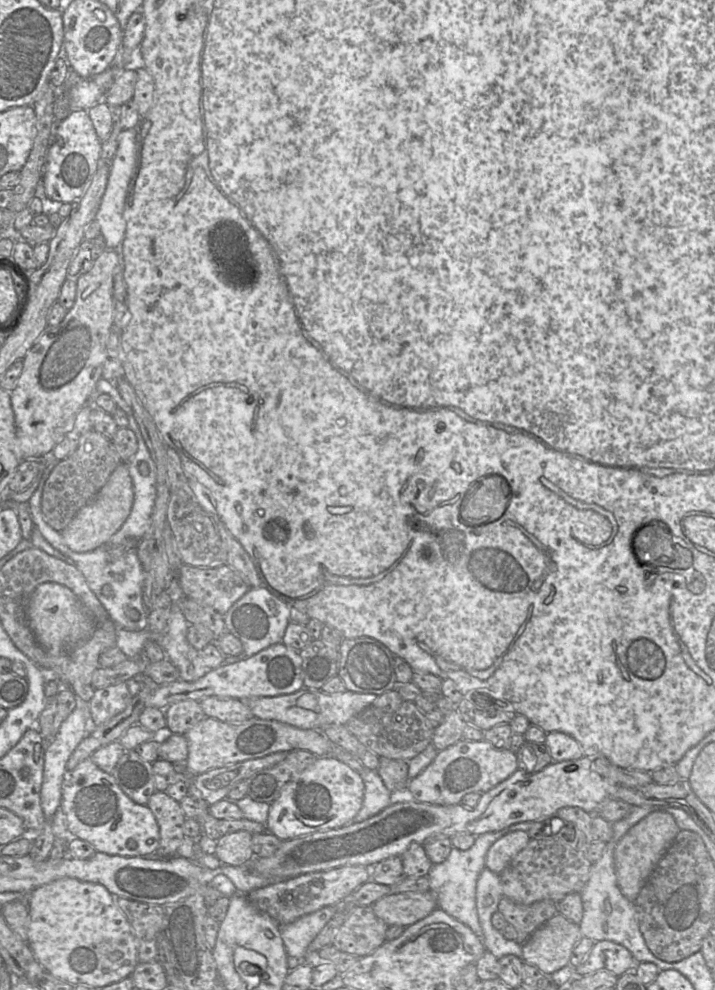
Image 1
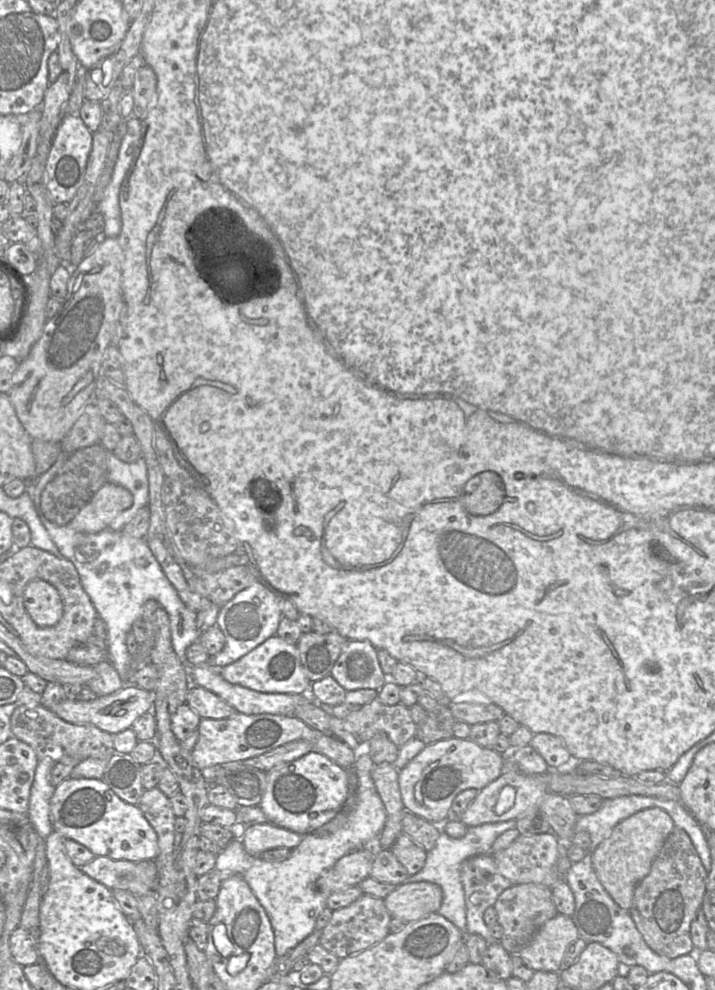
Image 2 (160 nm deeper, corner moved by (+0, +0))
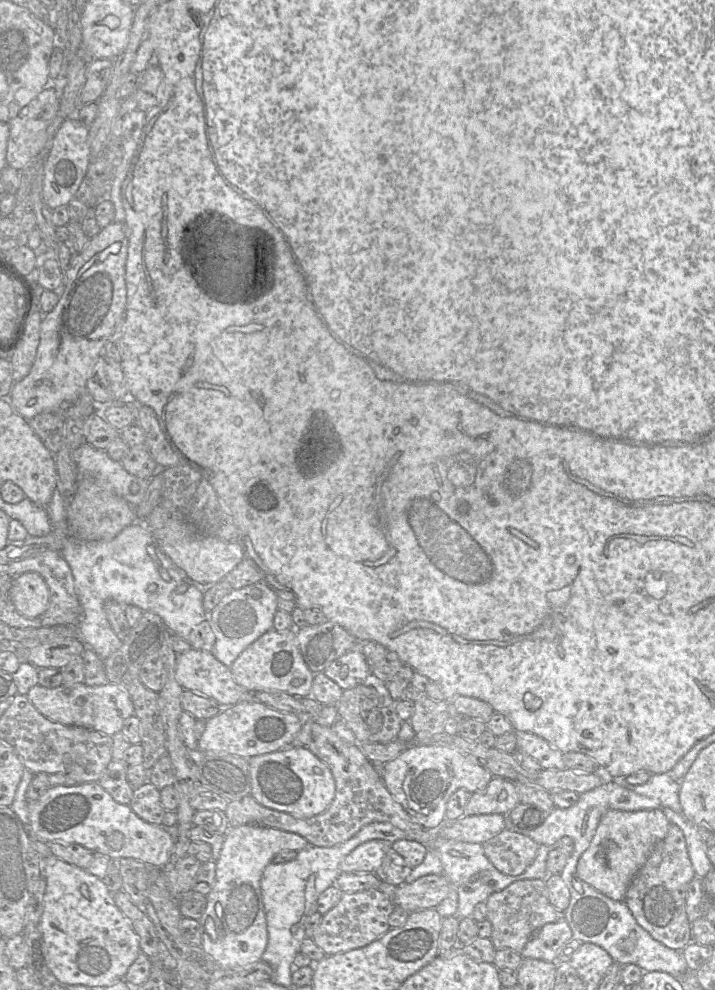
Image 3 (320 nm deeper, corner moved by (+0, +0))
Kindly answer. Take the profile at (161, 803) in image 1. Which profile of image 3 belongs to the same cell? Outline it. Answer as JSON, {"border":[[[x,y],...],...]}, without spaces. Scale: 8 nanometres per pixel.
{"border":[[[146,783],[135,789],[129,806],[144,821],[162,826],[166,809],[160,800],[160,790],[153,784]]]}

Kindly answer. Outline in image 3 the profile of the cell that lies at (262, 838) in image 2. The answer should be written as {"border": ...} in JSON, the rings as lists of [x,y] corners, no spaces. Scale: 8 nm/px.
{"border":[[[241,825],[228,829],[216,860],[215,884],[206,896],[207,906],[198,920],[201,926],[201,947],[219,965],[234,969],[261,960],[268,942],[261,892],[262,873],[280,852],[301,851],[308,845],[309,842],[302,836],[272,827]]]}

